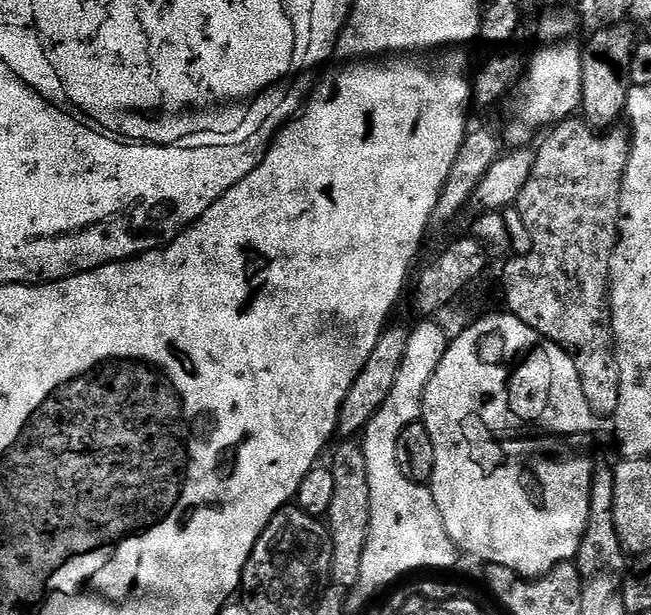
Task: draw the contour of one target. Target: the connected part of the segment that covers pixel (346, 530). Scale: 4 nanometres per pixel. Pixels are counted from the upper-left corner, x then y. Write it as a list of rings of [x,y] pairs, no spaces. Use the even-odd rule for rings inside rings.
[[[346,440],[342,443],[344,444],[339,446],[333,462],[330,462],[334,474],[334,493],[326,523],[332,544],[331,583],[351,591],[357,584],[358,574],[361,573],[362,554],[365,552],[365,542],[368,541],[370,484],[363,445],[356,440]]]

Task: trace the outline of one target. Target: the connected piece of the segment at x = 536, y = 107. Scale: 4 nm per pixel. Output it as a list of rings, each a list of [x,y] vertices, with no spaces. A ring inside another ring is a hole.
[[[548,44],[540,48],[527,61],[522,76],[520,105],[512,112],[502,136],[512,146],[528,146],[537,139],[536,132],[543,133],[573,115],[580,108],[580,99],[584,93],[584,54],[581,45]]]

